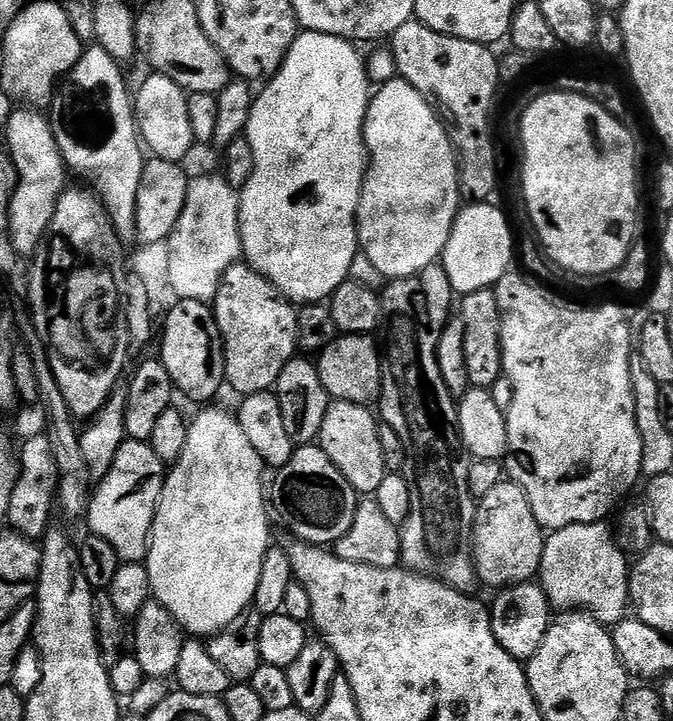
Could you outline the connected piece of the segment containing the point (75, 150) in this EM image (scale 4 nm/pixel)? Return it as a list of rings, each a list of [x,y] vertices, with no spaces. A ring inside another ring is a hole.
[[[98,46],[81,51],[80,61],[57,87],[50,105],[50,119],[58,150],[72,168],[94,189],[121,238],[136,231],[138,182],[146,163],[140,133],[136,130],[134,96],[128,92],[121,61]]]

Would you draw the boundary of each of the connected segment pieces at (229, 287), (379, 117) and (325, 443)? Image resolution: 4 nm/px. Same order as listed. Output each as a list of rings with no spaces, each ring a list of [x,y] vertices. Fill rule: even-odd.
[[[244,262],[232,264],[224,271],[210,307],[222,349],[227,387],[240,392],[241,397],[275,389],[277,378],[298,352],[297,309],[280,295],[269,280],[259,276]]]
[[[395,78],[381,83],[375,89],[374,95],[369,99],[368,113],[364,119],[364,145],[368,147],[368,170],[364,174],[364,185],[358,202],[358,210],[356,211],[356,234],[359,251],[385,278],[402,280],[409,276],[418,276],[422,270],[426,270],[443,257],[444,247],[450,238],[450,230],[454,226],[456,215],[460,213],[462,207],[460,165],[456,158],[456,152],[452,149],[448,130],[437,116],[436,109],[428,103],[428,99],[417,88],[410,86],[410,82],[406,82],[403,78]]]
[[[341,400],[329,403],[326,418],[322,418],[322,430],[318,437],[318,447],[324,451],[326,458],[334,462],[342,478],[346,478],[352,489],[364,498],[375,494],[389,471],[388,464],[384,461],[384,444],[380,441],[381,425],[374,412],[372,417],[371,411],[373,412],[371,407]]]

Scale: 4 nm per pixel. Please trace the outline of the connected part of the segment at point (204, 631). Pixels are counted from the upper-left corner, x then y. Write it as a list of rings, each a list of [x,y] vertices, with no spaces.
[[[216,406],[205,407],[203,410],[197,411],[200,413],[196,417],[191,417],[184,449],[165,475],[164,489],[156,504],[156,517],[152,520],[152,535],[148,542],[146,561],[155,603],[166,606],[166,610],[170,610],[170,614],[180,623],[180,627],[184,629],[185,633],[196,638],[213,636],[215,632],[220,632],[226,626],[230,626],[230,622],[234,622],[234,618],[238,618],[238,614],[249,611],[258,588],[258,574],[262,572],[262,562],[270,547],[270,541],[268,541],[270,508],[266,503],[266,476],[264,480],[266,465],[262,462],[262,458],[258,458],[258,450],[254,450],[254,446],[250,446],[250,441],[246,439],[246,433],[242,431],[239,419],[233,413],[231,416],[230,413],[223,412],[220,408],[212,407]]]

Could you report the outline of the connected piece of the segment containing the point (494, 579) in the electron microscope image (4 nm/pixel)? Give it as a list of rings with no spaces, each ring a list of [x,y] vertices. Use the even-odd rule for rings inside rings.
[[[501,482],[490,494],[479,497],[476,518],[472,525],[472,550],[474,572],[492,587],[503,590],[513,584],[527,584],[540,571],[542,550],[546,539],[545,529],[540,527],[534,510],[522,490],[522,486]]]

